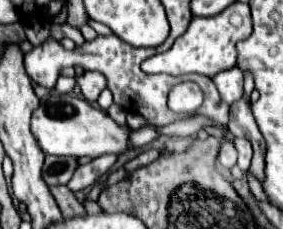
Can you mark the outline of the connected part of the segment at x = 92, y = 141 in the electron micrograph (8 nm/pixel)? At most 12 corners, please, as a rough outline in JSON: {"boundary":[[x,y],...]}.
{"boundary":[[53,92],[33,112],[45,154],[129,150],[129,124],[75,94]]}

